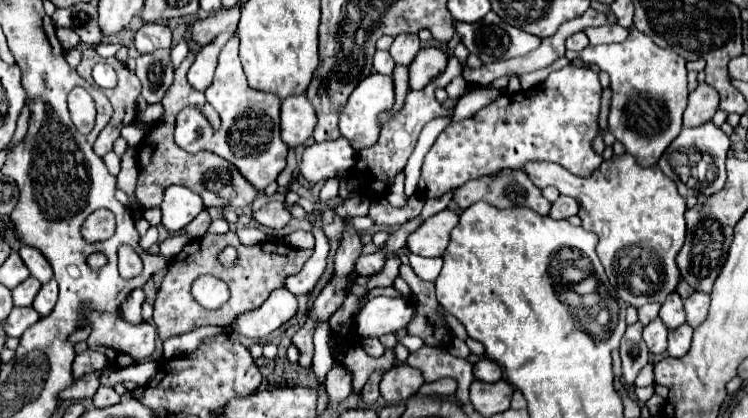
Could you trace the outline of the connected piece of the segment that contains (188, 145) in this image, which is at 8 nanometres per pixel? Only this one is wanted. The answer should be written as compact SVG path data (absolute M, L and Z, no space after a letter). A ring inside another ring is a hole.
M235 36L229 38L229 42L223 46L219 54L219 64L215 70L215 78L211 86L205 90L207 102L213 108L221 108L221 126L215 130L209 120L195 108L195 106L185 106L177 114L177 124L175 124L175 142L187 152L201 152L209 150L215 152L217 156L229 160L233 166L239 168L239 172L253 182L257 190L265 190L285 168L285 158L287 158L287 144L281 140L281 128L279 128L279 108L281 108L281 98L265 92L257 92L249 88L239 56L237 56L237 46L239 40ZM201 128L203 136L195 138L195 130Z

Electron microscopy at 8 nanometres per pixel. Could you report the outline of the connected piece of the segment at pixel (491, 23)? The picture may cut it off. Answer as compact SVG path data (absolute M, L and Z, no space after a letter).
M489 12L483 20L467 24L457 22L455 32L471 54L477 54L483 62L509 60L523 56L539 46L539 38L523 32L501 20L495 12Z

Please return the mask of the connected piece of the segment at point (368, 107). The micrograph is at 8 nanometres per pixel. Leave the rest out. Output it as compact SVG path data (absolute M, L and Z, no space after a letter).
M373 72L373 74L367 76L367 78L353 90L353 94L349 96L349 102L347 102L347 106L343 108L343 112L341 112L341 116L339 116L341 136L345 136L355 150L363 150L363 148L373 146L373 144L377 142L377 138L379 138L377 114L383 112L383 110L389 110L394 103L393 76L383 76L383 74Z

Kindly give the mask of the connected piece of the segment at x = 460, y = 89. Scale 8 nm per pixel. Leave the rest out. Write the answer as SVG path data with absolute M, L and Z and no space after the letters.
M457 76L457 78L453 78L449 84L447 84L447 94L449 94L449 98L453 100L453 102L457 102L465 92L467 92L467 84L465 84L465 80L461 80L461 76Z

